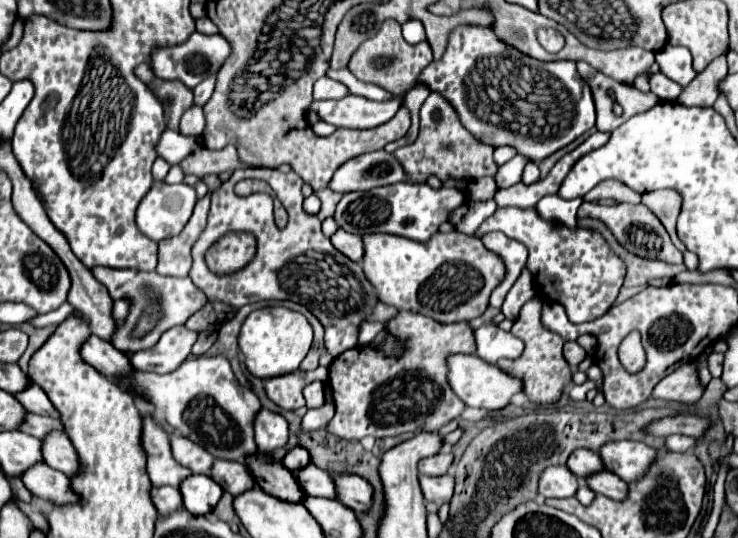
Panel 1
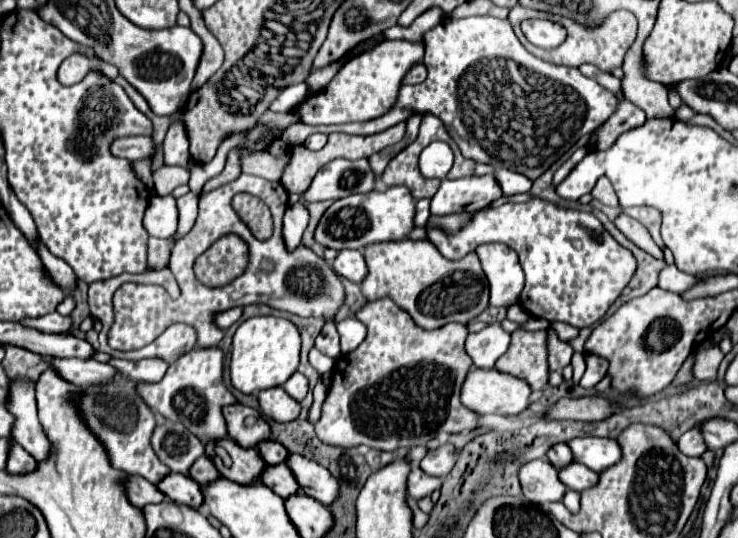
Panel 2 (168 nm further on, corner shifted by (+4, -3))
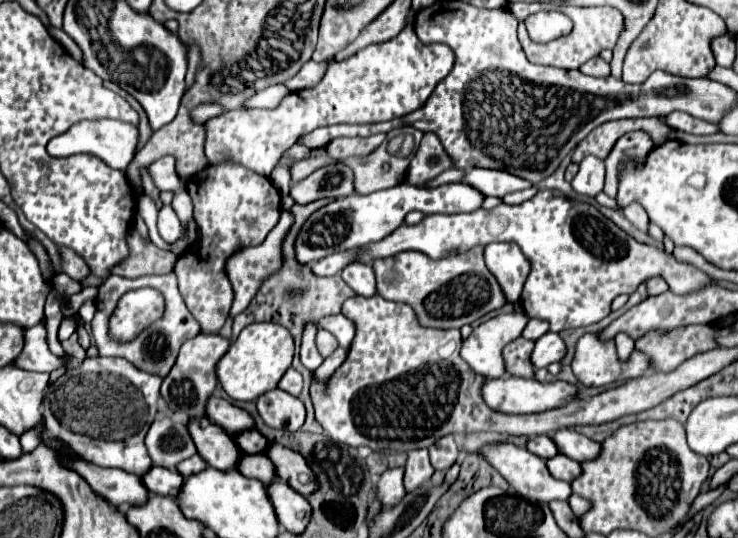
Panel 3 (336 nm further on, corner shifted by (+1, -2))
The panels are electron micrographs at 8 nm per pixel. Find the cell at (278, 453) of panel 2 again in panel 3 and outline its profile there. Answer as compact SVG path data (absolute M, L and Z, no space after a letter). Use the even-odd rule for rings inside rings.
M255 428L235 434L233 440L241 448L241 452L245 452L245 454L261 454L269 446L269 442Z

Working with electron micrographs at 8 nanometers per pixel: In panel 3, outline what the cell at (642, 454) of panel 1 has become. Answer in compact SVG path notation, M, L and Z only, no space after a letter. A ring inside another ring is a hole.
M565 428L565 430L555 432L553 442L555 442L559 454L565 454L577 462L585 462L589 458L595 458L595 454L599 454L599 450L601 450L601 444L575 432L573 428Z

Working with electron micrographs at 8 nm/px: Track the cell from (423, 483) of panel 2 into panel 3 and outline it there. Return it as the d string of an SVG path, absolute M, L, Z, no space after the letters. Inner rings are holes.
M425 448L409 452L407 464L405 464L405 490L411 492L423 482L427 482L433 476L433 466L429 462L429 454Z

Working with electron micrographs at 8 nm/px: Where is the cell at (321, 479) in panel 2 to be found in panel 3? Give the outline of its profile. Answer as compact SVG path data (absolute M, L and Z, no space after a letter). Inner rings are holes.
M271 442L265 450L265 456L273 462L277 478L285 480L295 492L307 496L307 494L311 494L311 490L315 490L315 482L311 478L311 468L307 466L307 462L303 460L301 454L297 454L295 450L291 450L283 444ZM299 472L307 472L305 478L299 478Z

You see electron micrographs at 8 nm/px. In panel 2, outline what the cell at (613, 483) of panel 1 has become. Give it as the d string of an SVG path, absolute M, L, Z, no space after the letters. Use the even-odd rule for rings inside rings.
M570 463L568 467L564 467L564 469L560 469L560 479L562 479L562 483L568 487L568 489L574 489L574 491L584 491L584 489L588 489L588 487L592 487L592 485L596 485L598 483L598 473L594 473L594 471L590 471L588 467L584 467L584 465L578 465L578 463Z

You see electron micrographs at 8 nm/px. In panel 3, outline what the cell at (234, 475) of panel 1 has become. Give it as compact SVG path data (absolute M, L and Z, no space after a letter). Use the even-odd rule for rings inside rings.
M195 454L195 456L187 458L187 460L183 460L183 462L177 466L177 472L179 472L183 478L187 478L187 476L191 476L191 474L197 474L197 472L205 470L205 468L207 468L207 464L203 462L203 458L199 458L199 456Z

